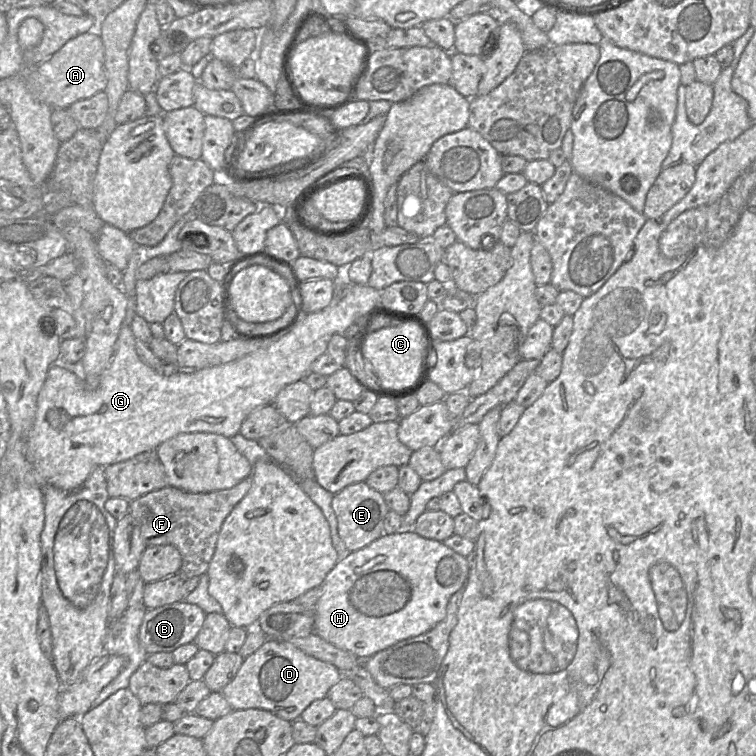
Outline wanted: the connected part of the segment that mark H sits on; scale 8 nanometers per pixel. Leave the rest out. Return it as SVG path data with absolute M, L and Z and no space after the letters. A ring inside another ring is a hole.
M402 529L394 534L383 533L378 539L366 547L354 552L346 552L339 559L334 568L326 575L321 584L322 596L316 603L314 609L315 620L313 633L336 647L355 654L360 659L367 659L375 653L384 650L399 641L426 633L442 621L446 615L450 597L462 587L465 587L469 571L469 557L464 557L458 554L441 541L424 538L412 529Z

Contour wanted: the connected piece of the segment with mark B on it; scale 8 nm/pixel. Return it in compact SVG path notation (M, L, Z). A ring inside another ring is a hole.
M184 601L147 610L139 630L139 641L147 653L173 652L194 642L206 613Z

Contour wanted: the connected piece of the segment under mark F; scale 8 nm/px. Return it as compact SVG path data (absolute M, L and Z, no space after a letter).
M251 476L230 489L209 493L188 493L167 486L130 502L128 513L139 526L147 547L172 545L177 548L182 557L182 565L177 574L186 581L206 574L224 520L251 486Z

